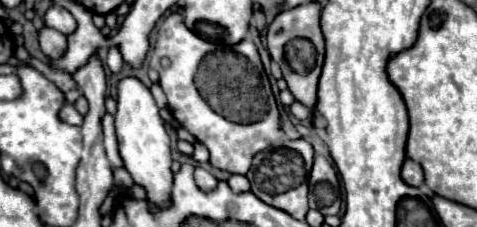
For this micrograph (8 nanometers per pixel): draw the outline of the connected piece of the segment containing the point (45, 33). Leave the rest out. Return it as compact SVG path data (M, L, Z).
M44 27L40 31L40 47L48 57L62 57L62 53L66 53L66 41L66 35L56 29Z

